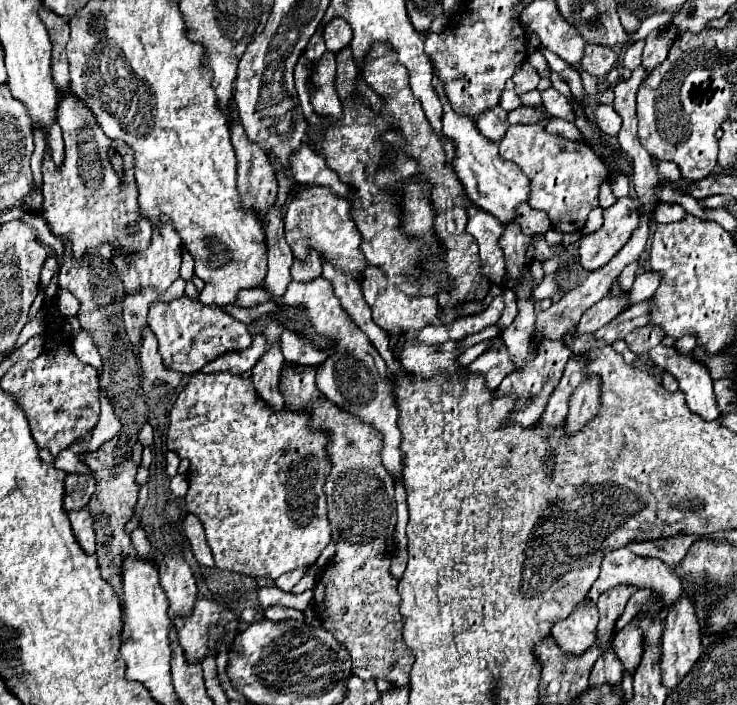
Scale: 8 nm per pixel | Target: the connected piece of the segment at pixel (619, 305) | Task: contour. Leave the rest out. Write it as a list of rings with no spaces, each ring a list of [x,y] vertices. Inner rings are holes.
[[[630,294],[626,296],[606,296],[602,298],[598,304],[594,304],[592,308],[588,308],[588,312],[584,312],[582,320],[578,322],[578,330],[576,334],[592,334],[598,328],[606,326],[610,320],[614,320],[630,302]]]

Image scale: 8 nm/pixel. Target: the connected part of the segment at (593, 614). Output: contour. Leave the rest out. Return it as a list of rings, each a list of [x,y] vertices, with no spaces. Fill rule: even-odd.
[[[586,602],[574,606],[572,614],[566,620],[560,620],[552,626],[552,636],[558,646],[570,654],[582,654],[596,640],[598,626],[598,610],[596,606],[588,606]]]

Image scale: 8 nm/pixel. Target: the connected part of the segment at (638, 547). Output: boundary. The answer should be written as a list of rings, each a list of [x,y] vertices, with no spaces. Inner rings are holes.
[[[679,535],[676,538],[660,541],[631,542],[628,544],[632,552],[638,556],[647,556],[662,560],[667,566],[678,566],[687,554],[690,546],[703,536]]]

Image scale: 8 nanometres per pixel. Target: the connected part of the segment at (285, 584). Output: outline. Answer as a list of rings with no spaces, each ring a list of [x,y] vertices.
[[[297,568],[292,572],[282,574],[274,584],[276,584],[276,588],[280,588],[284,592],[292,592],[292,588],[294,588],[304,574],[305,568]]]

